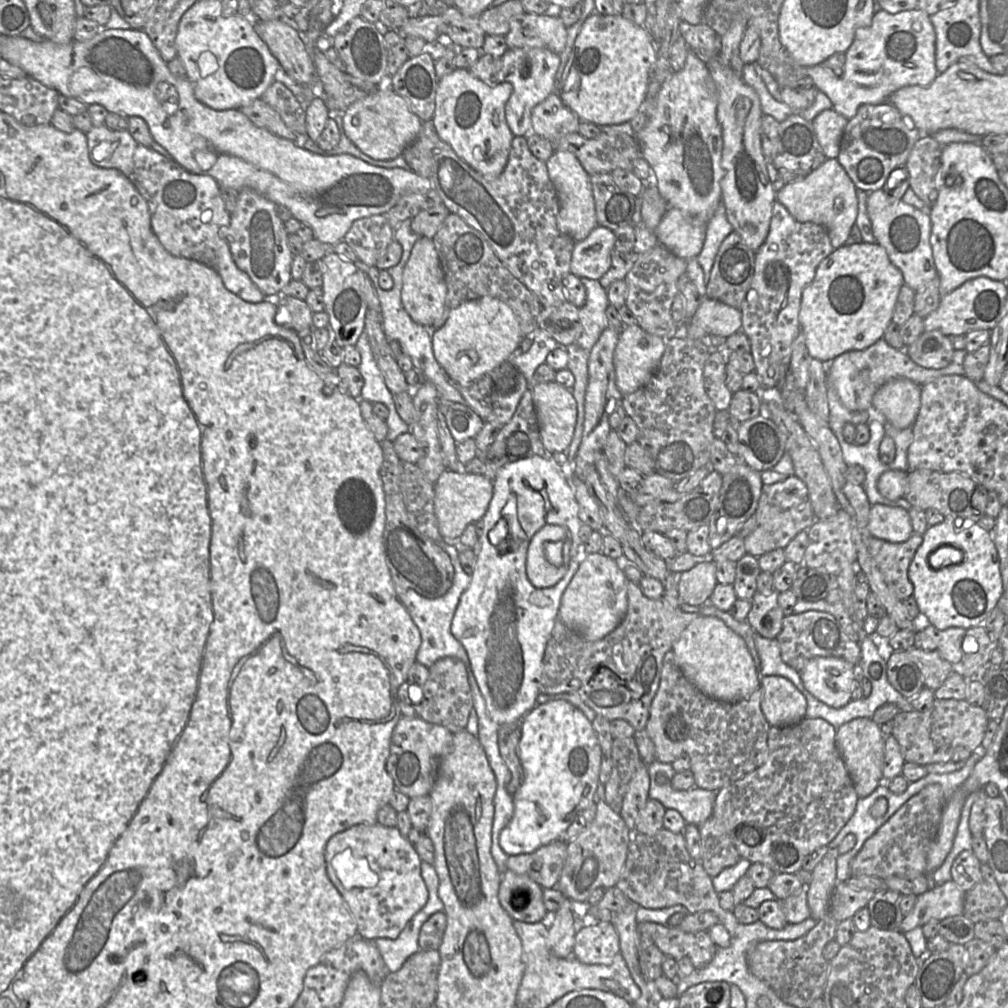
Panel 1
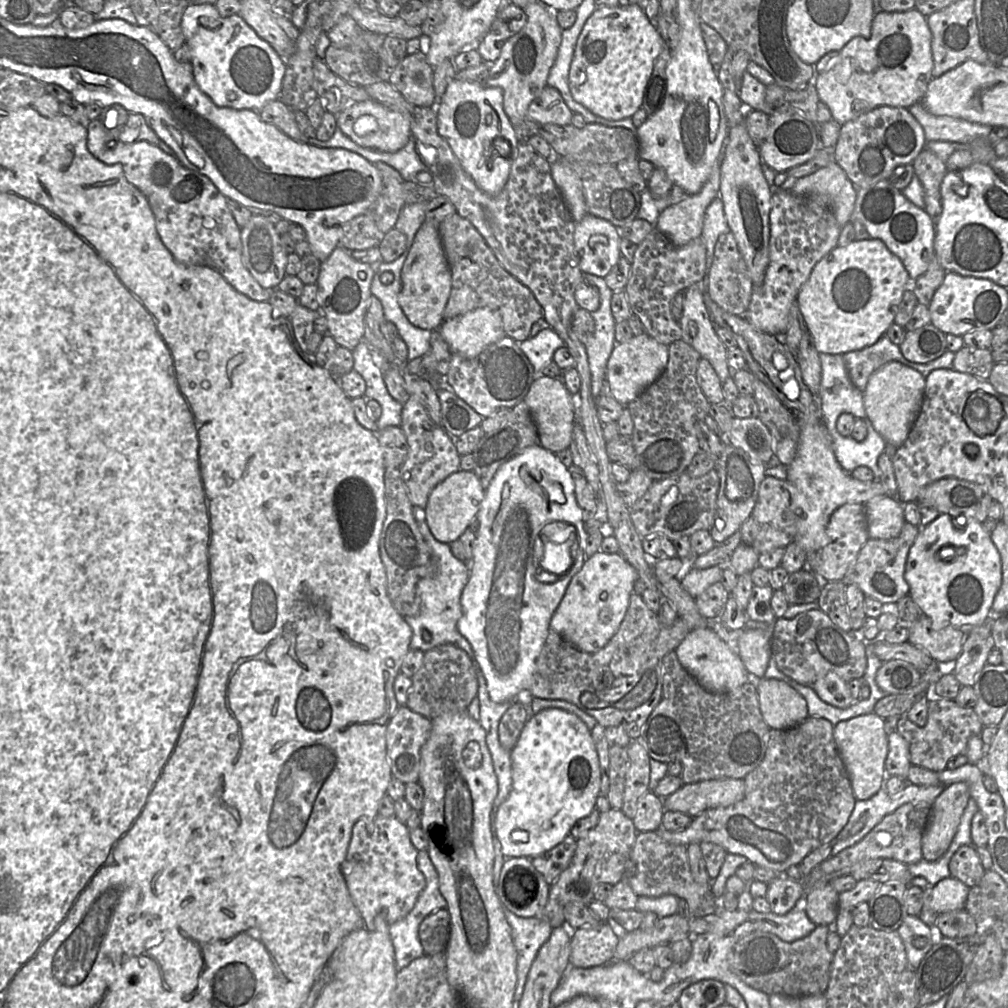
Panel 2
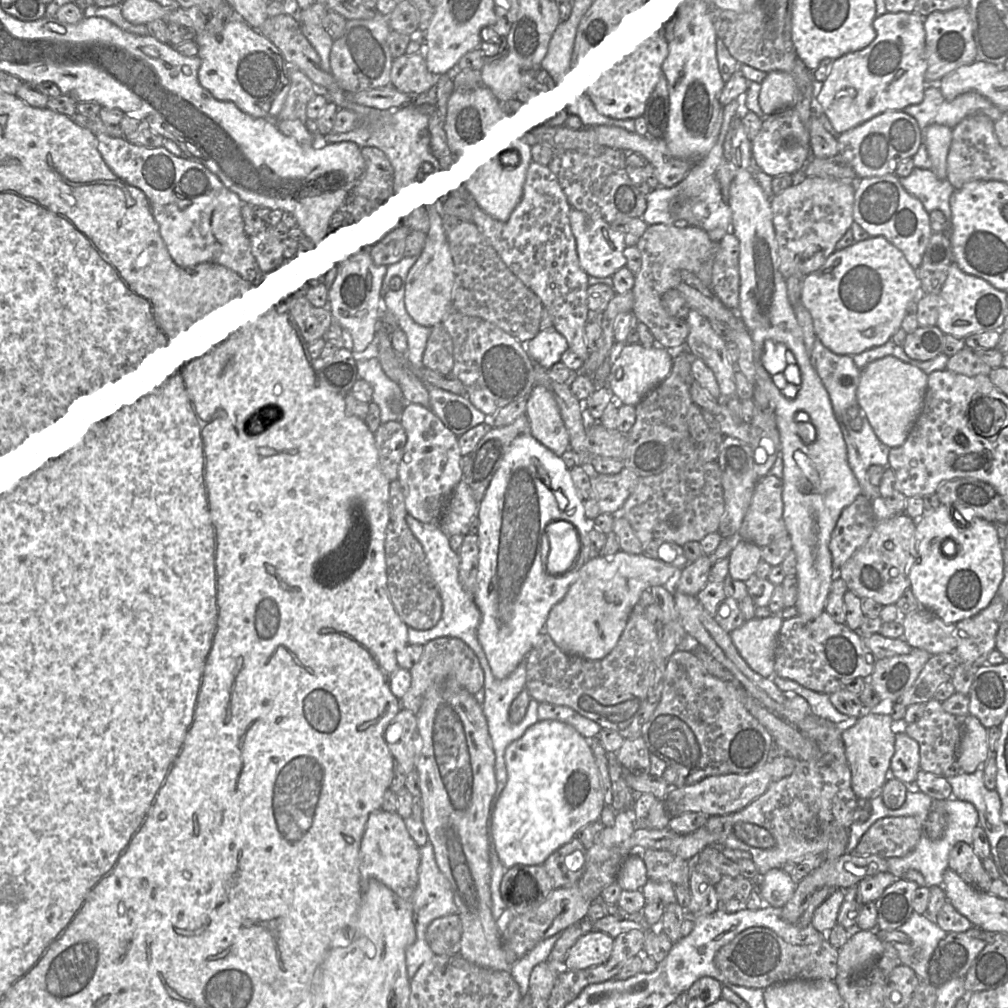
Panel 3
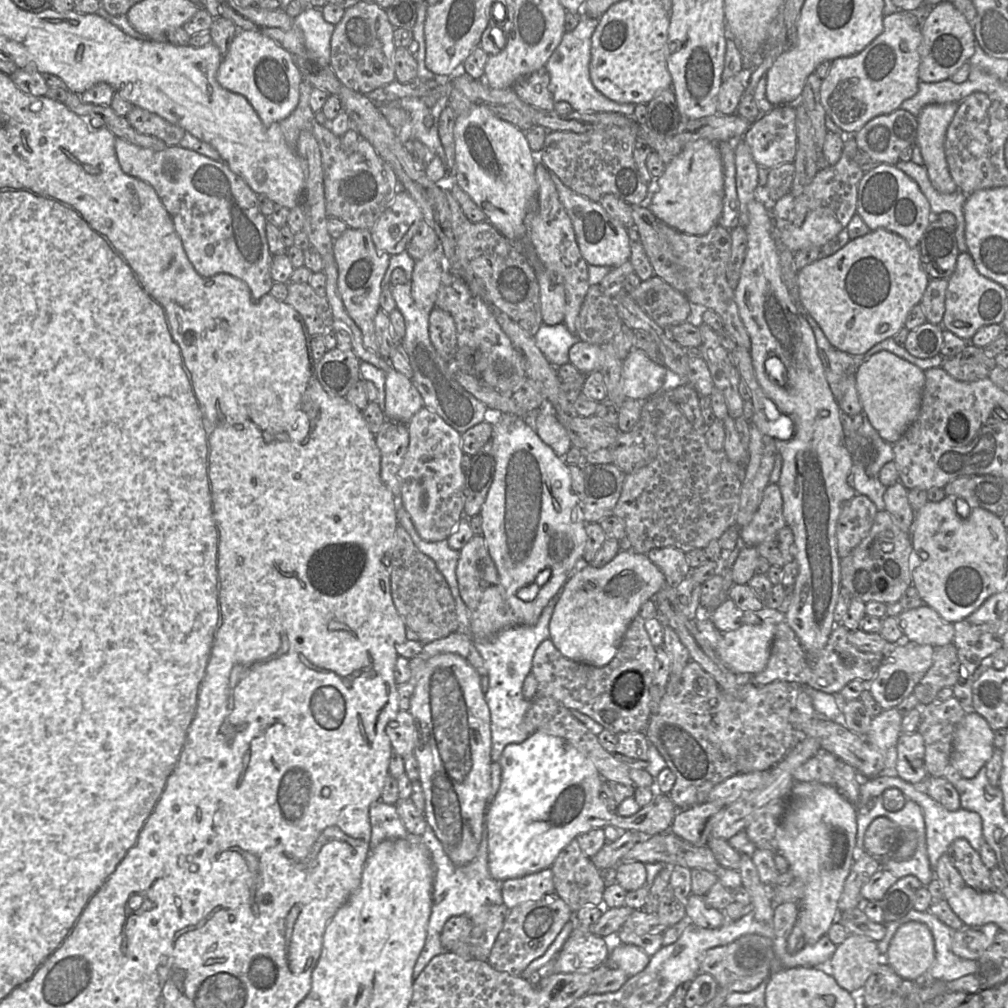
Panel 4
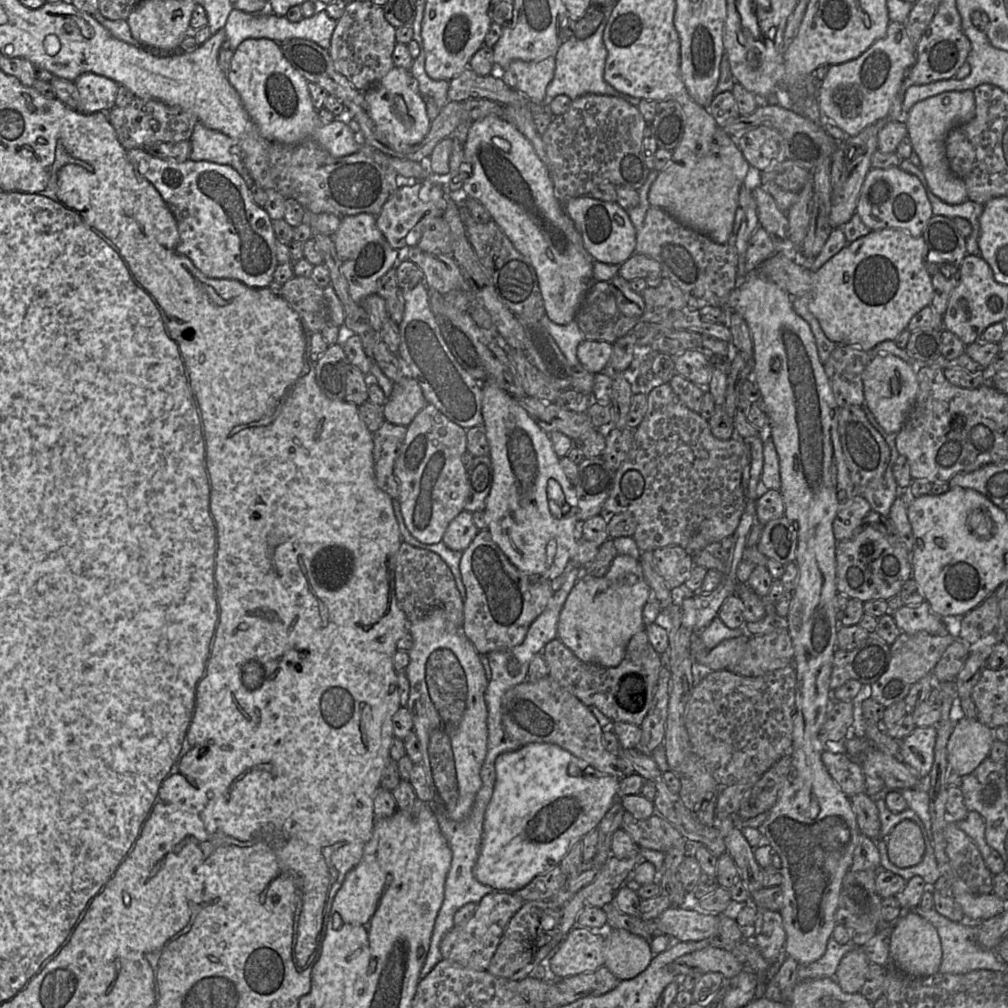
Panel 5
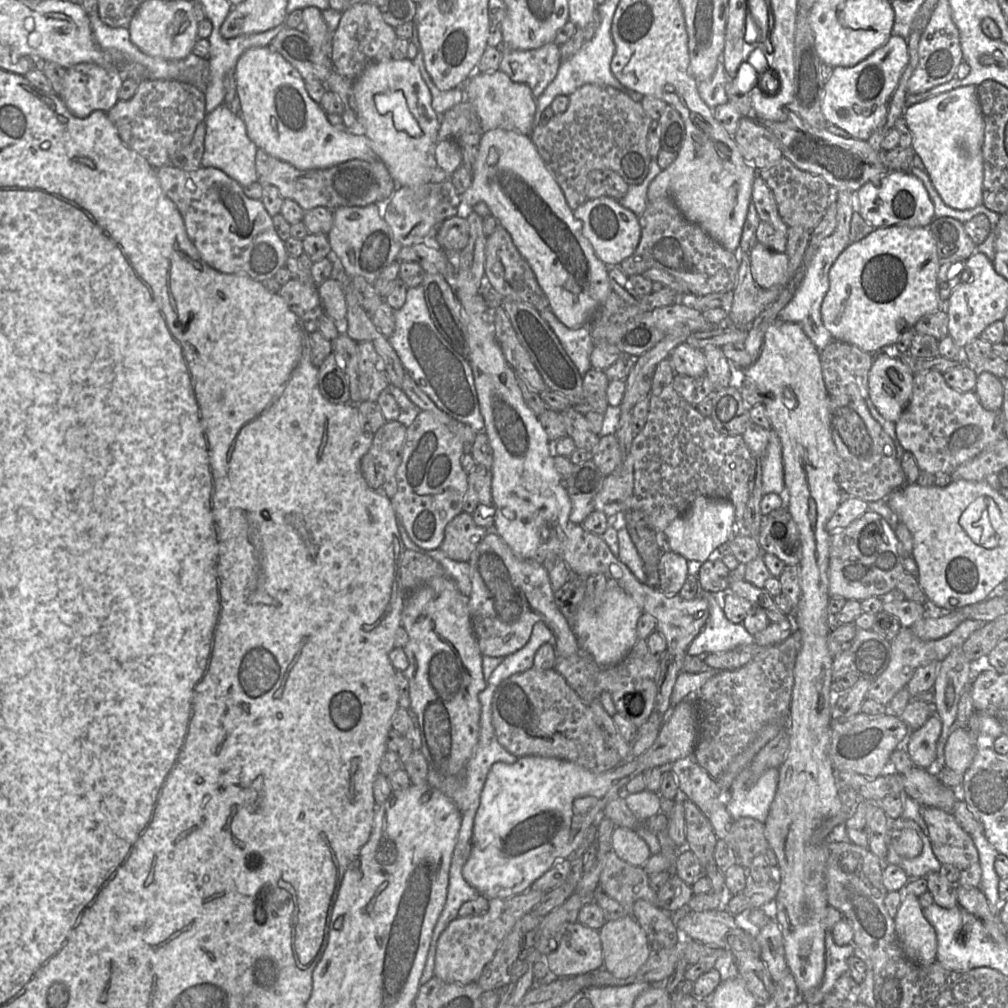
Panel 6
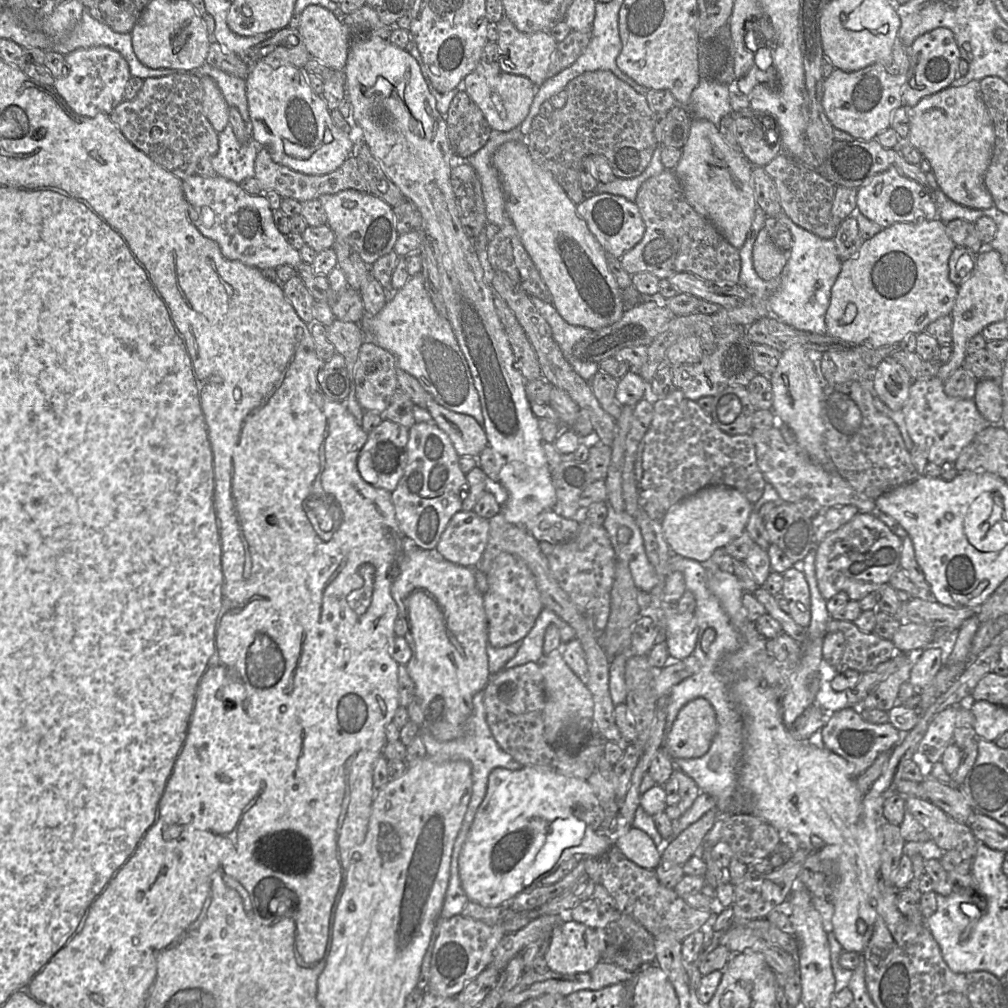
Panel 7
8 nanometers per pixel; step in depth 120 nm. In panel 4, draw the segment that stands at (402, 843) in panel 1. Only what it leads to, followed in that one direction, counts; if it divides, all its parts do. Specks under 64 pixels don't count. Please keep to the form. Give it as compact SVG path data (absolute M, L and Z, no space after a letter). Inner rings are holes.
M381 800L374 802L369 808L369 819L371 826L370 848L384 840L403 839L408 835L394 805L386 804Z

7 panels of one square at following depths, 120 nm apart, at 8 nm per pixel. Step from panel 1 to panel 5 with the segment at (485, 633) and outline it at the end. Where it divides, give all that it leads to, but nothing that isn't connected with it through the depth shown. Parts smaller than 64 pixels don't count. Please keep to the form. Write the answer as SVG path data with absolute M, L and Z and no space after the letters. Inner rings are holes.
M496 383L481 385L482 416L493 467L493 483L484 509L487 529L493 541L518 570L552 581L565 571L578 550L575 538L578 498L575 487L560 465L560 458L555 453L549 434L538 426L517 399Z

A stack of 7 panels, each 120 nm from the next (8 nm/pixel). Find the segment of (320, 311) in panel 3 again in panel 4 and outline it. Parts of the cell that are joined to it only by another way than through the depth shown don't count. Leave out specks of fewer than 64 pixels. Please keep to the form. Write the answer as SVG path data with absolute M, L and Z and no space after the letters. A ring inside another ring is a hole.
M308 283L288 284L285 302L302 317L310 336L325 335L331 330L334 316L325 296L319 296Z

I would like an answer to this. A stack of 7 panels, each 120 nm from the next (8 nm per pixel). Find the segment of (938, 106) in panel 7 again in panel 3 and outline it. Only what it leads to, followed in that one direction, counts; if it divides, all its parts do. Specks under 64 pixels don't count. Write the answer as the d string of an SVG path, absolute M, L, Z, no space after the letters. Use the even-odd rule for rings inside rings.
M932 124L922 131L922 143L925 144L931 170L937 178L947 179L947 156L952 142L952 129L940 124Z

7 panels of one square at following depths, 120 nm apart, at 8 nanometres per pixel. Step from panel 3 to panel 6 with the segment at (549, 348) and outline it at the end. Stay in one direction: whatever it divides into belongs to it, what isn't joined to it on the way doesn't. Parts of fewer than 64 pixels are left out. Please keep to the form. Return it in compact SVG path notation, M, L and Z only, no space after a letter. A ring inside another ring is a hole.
M550 308L539 311L539 313L554 331L564 350L583 377L592 368L590 354L595 344L588 323L577 329L570 329L558 320Z

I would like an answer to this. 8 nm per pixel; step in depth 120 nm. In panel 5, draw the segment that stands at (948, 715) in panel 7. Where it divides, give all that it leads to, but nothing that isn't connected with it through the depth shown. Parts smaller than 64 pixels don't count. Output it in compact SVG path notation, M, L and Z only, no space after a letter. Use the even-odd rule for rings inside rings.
M937 726L915 727L900 741L899 758L922 780L931 771Z

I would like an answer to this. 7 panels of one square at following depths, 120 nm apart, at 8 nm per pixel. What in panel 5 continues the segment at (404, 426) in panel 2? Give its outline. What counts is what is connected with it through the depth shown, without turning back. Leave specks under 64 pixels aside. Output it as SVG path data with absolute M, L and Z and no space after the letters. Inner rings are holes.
M427 404L407 426L394 475L399 484L398 501L406 528L424 544L442 541L450 522L464 510L468 497L467 472L462 462L467 451L466 432L432 404Z

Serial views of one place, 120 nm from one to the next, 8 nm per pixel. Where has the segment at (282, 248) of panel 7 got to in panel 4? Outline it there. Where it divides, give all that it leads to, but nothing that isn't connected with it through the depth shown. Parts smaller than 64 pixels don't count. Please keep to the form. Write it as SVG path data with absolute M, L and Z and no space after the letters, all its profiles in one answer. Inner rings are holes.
M115 138L115 153L122 171L150 185L170 215L183 249L196 270L203 277L227 274L243 281L251 296L260 299L269 294L273 280L270 273L271 253L265 226L267 218L261 213L256 193L246 181L223 161L215 161L195 151L169 146L161 151L148 150L121 138Z

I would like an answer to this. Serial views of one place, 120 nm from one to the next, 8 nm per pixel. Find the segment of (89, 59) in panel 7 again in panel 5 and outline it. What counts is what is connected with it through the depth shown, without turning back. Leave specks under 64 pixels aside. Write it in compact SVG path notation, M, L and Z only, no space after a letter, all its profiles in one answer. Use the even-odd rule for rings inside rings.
M91 72L74 80L78 92L78 110L83 113L109 112L115 106L118 84Z

